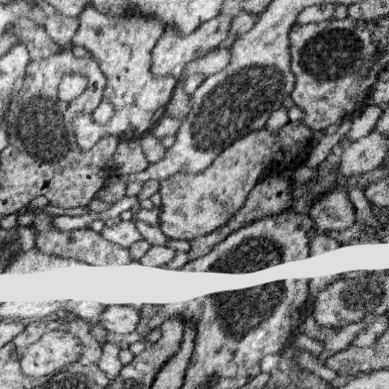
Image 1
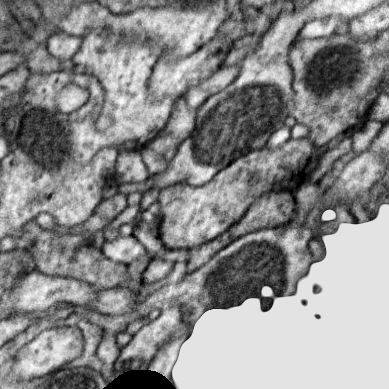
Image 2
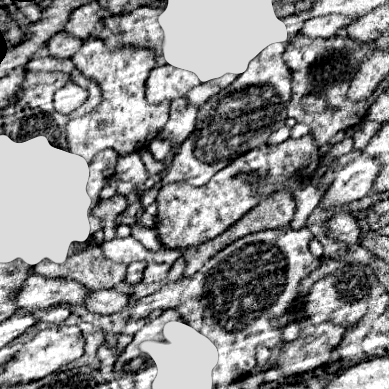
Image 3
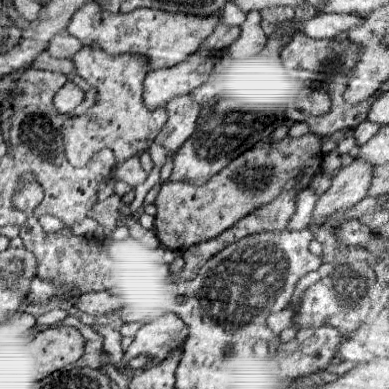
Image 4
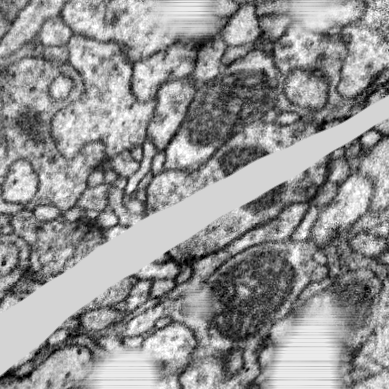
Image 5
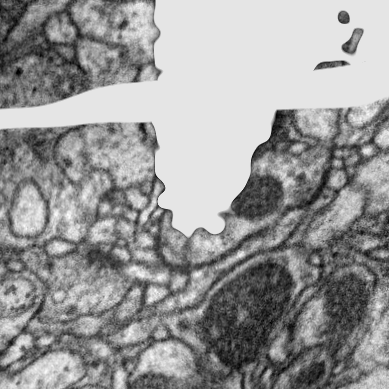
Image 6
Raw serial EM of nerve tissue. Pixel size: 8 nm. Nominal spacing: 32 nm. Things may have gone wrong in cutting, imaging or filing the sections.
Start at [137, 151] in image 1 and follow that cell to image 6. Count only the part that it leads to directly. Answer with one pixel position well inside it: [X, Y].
[137, 199]

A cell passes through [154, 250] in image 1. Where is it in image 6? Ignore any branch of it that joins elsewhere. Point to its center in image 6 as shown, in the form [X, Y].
[153, 292]

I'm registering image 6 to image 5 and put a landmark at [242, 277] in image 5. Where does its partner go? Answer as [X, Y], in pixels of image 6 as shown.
[241, 295]

